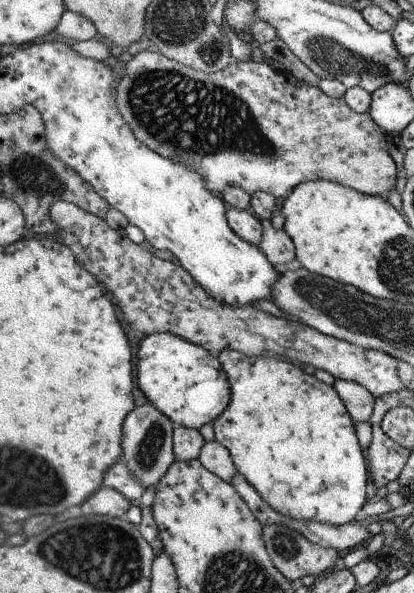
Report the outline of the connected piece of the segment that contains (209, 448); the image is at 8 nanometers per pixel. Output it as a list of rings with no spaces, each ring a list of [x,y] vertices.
[[[216,440],[206,442],[200,450],[200,463],[221,480],[230,483],[236,472],[230,452]]]

